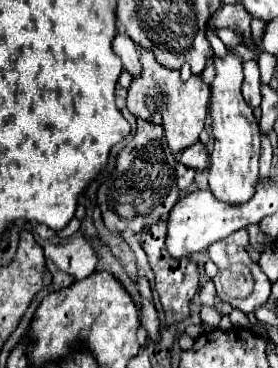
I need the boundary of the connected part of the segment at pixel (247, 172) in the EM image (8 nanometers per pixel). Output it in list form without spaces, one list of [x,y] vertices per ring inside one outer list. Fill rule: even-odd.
[[[224,55],[212,57],[216,77],[210,85],[210,119],[212,119],[212,137],[214,137],[214,151],[210,155],[210,169],[208,169],[208,183],[212,193],[226,203],[240,205],[246,203],[254,195],[254,187],[258,181],[258,159],[260,159],[260,135],[258,123],[254,119],[252,109],[244,101],[240,87],[244,81],[242,75],[242,61],[238,55]]]

